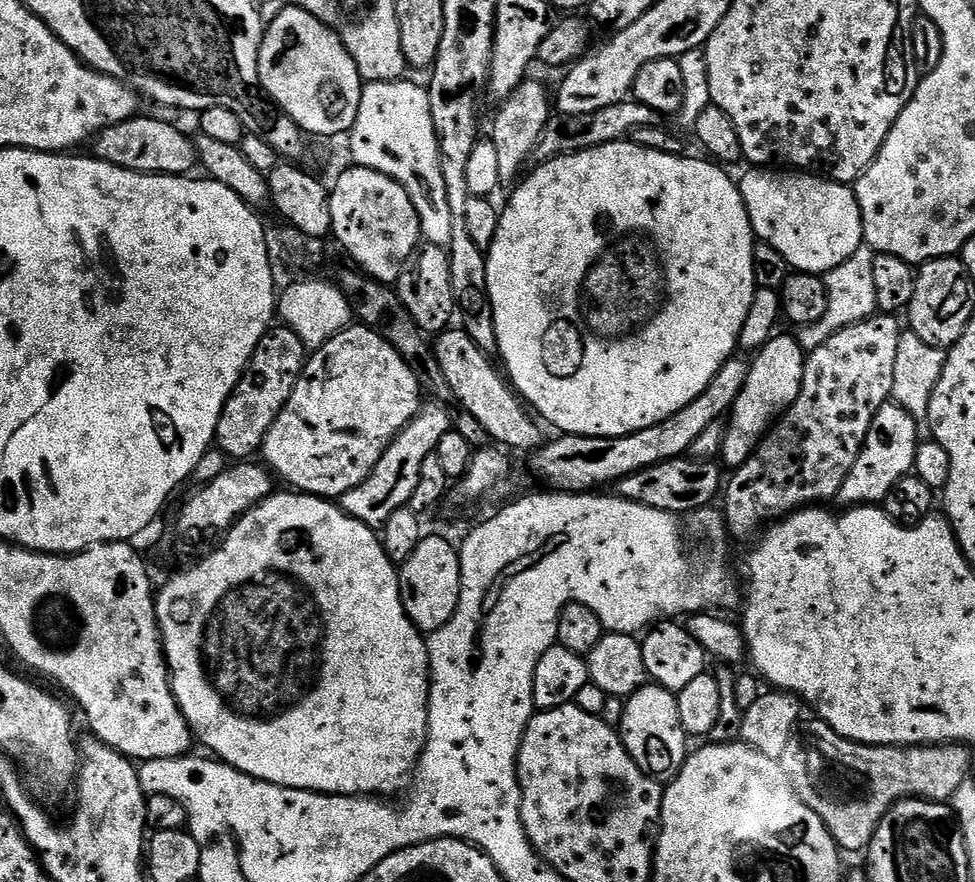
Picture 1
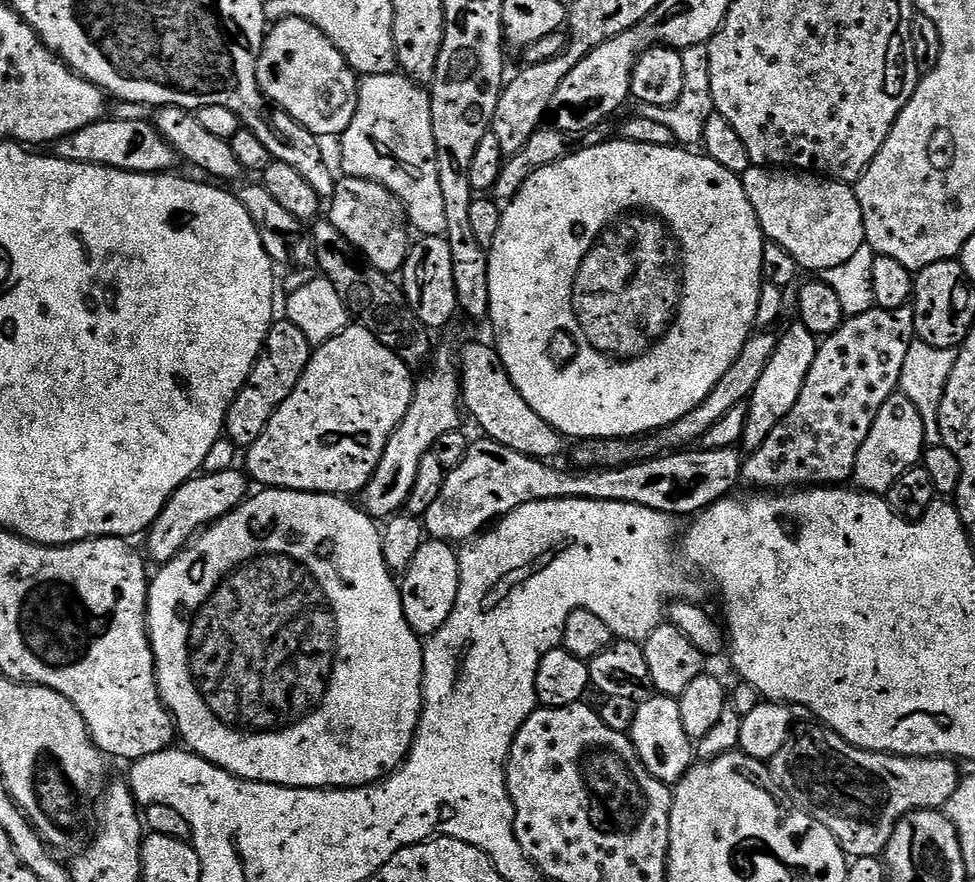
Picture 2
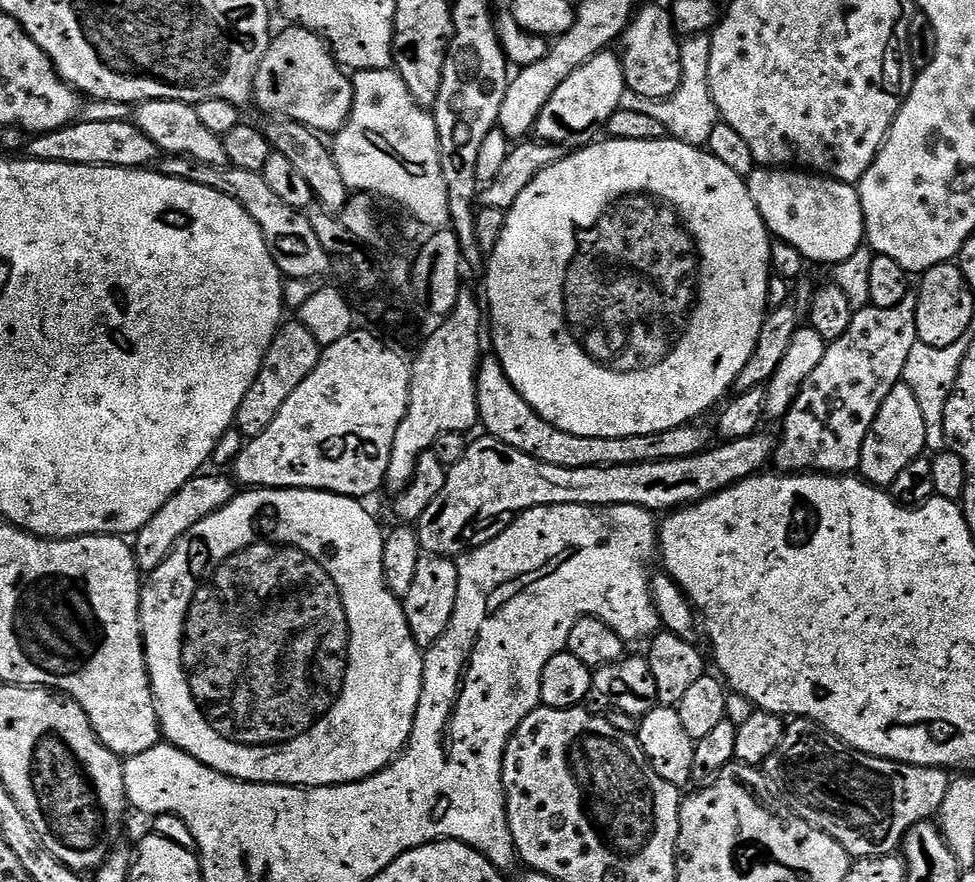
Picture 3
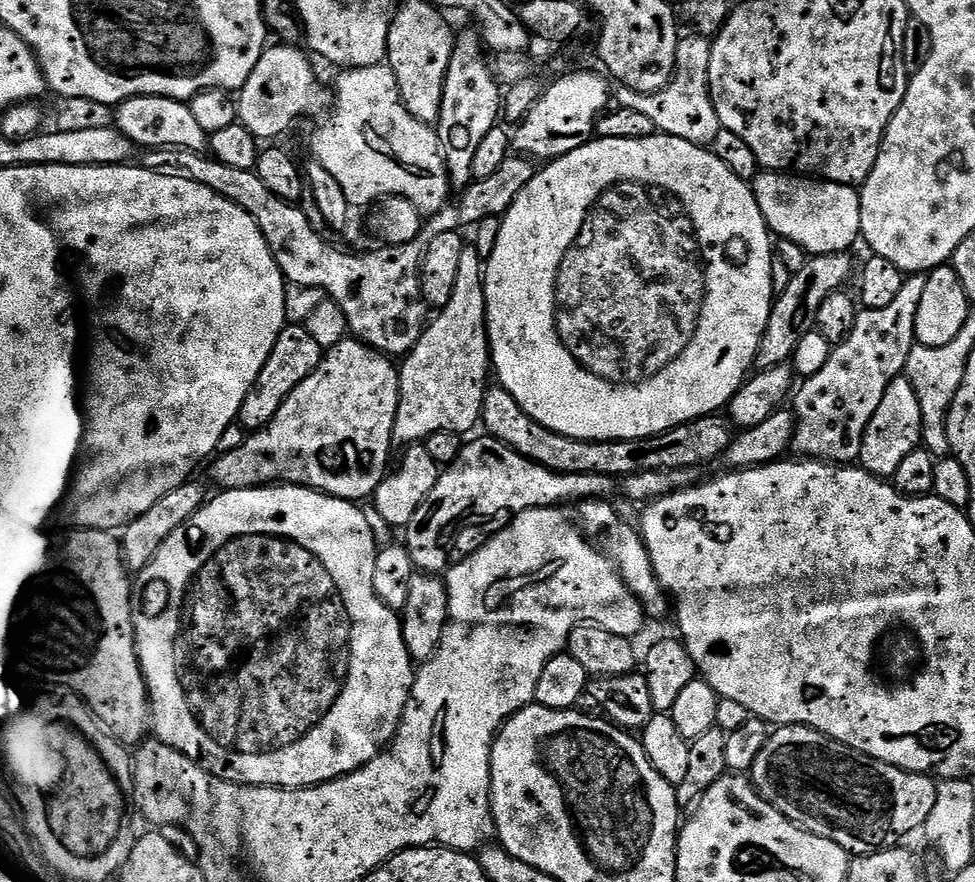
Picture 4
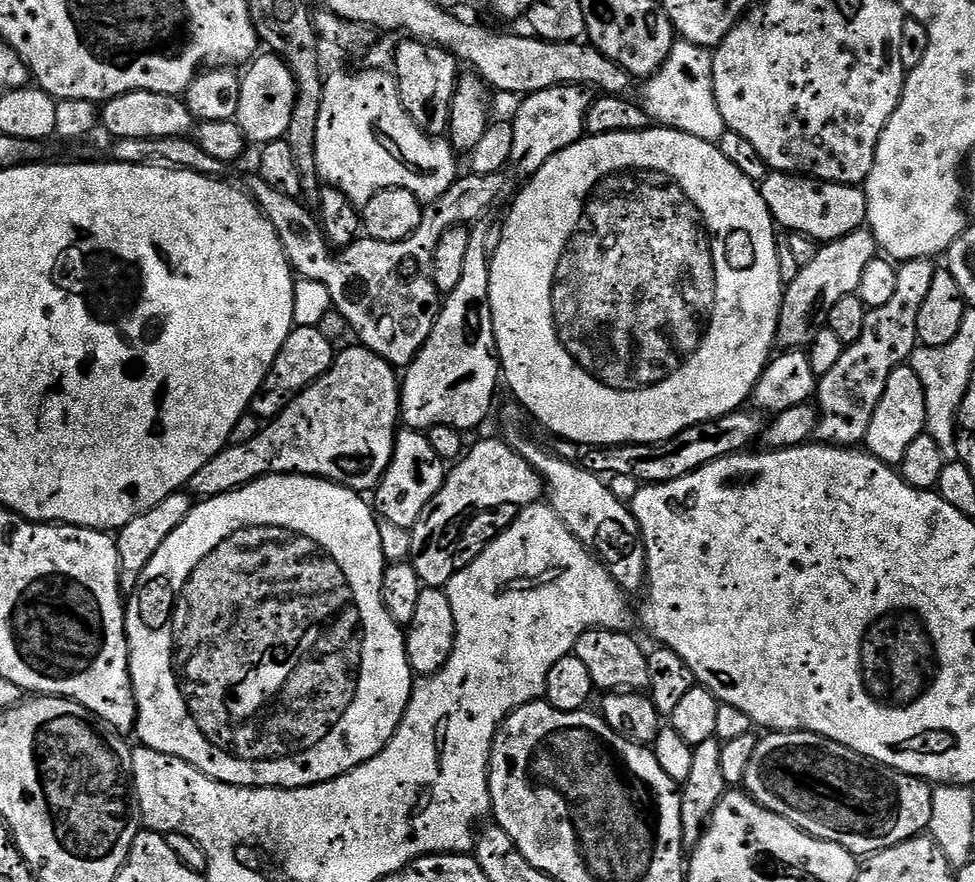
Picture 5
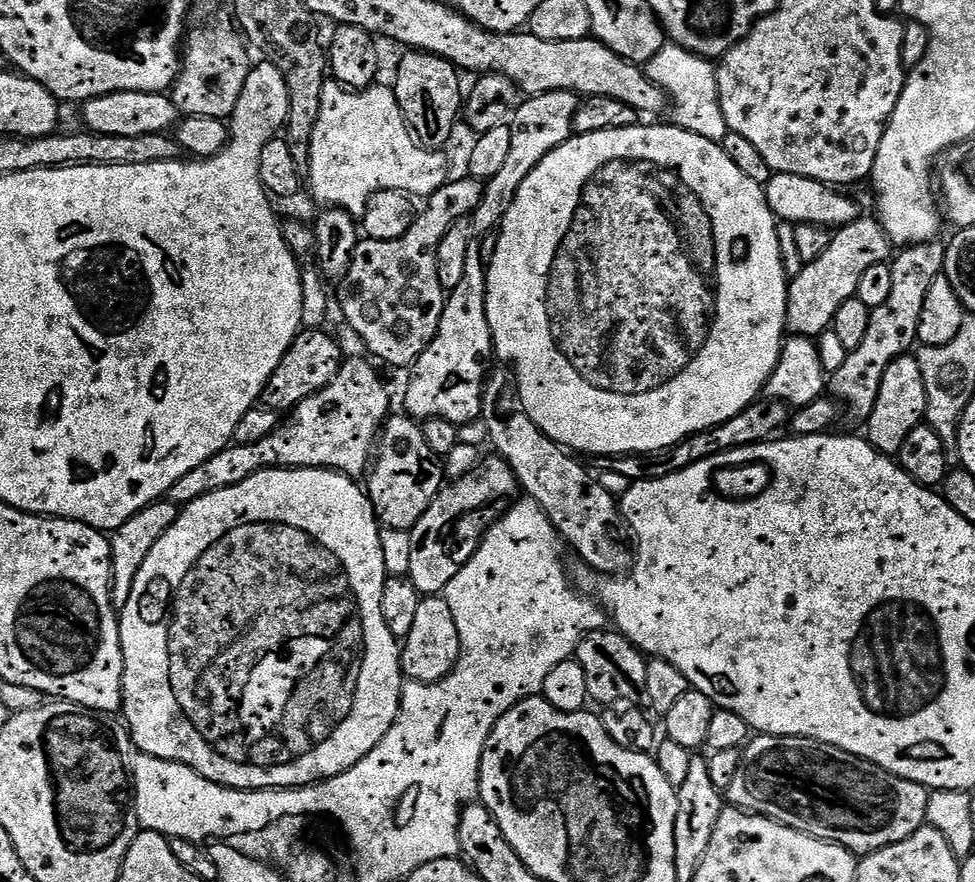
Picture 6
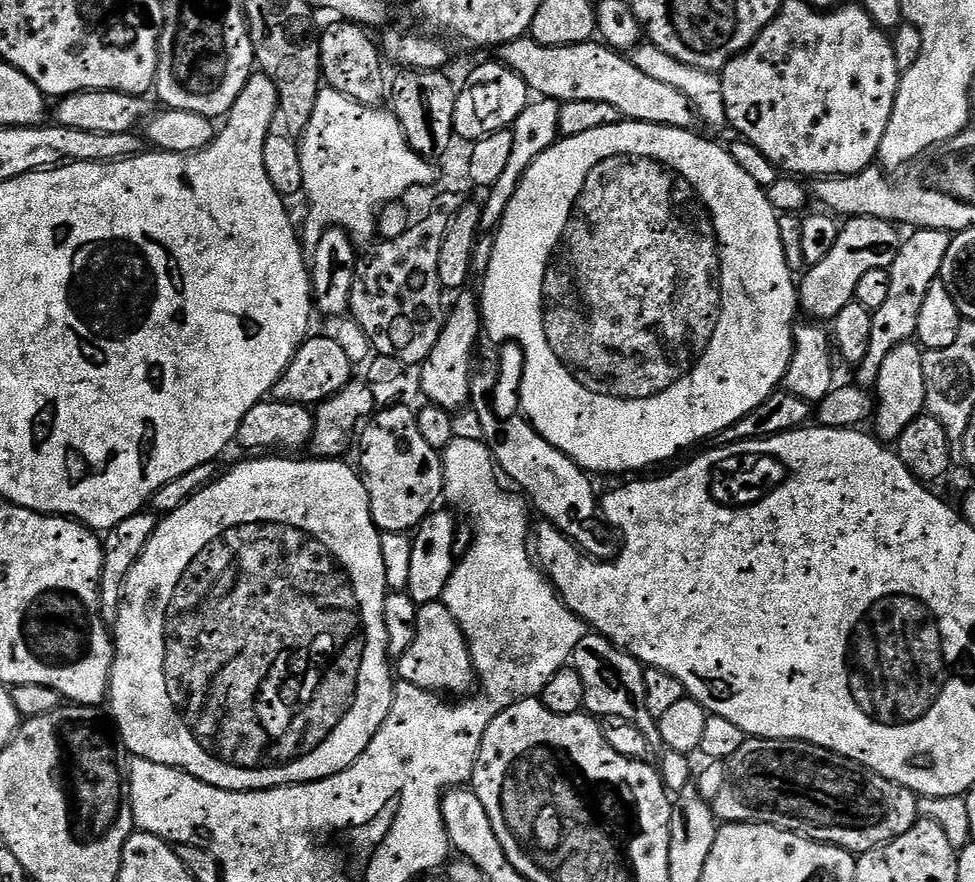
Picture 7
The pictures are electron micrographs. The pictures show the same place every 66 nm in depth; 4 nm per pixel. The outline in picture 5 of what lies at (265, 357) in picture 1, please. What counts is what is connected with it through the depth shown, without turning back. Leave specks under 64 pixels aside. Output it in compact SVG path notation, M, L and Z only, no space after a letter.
M293 327L291 334L282 342L282 350L278 350L278 358L274 358L274 366L266 374L258 394L254 394L250 412L261 422L273 420L302 390L309 388L322 374L330 370L334 359L334 344L326 338L319 327Z

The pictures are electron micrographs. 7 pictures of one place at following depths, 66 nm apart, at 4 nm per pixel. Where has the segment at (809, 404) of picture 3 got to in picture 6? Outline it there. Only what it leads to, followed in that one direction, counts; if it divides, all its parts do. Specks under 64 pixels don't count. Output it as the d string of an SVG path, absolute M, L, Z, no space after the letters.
M933 242L913 244L895 253L891 261L894 287L890 290L890 298L886 298L882 306L872 309L870 330L866 330L862 346L847 353L843 357L845 360L841 362L840 369L838 364L830 376L831 395L842 402L846 416L850 419L867 421L882 390L882 377L886 374L886 366L890 366L890 362L894 362L899 356L909 355L917 347L918 322L922 318L922 306L926 303L926 294L934 278L941 276L944 271L945 251L943 243Z

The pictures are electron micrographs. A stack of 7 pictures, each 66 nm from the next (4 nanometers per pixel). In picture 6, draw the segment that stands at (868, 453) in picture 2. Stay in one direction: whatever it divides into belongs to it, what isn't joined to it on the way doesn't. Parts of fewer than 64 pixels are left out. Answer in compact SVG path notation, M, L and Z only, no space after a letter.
M915 355L899 356L882 377L882 390L876 399L874 410L869 414L866 439L886 456L895 457L902 450L910 432L926 420L926 386L922 382L922 366L918 366Z

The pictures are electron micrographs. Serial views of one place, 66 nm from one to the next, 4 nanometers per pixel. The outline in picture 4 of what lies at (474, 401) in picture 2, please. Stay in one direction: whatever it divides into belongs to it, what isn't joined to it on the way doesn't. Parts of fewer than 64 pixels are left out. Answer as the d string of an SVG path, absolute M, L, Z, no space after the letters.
M489 387L484 393L482 428L487 435L522 453L526 458L546 466L552 472L566 474L606 474L623 478L642 474L646 470L682 470L700 468L711 460L719 461L732 445L734 425L727 415L700 416L685 424L674 426L657 436L637 440L579 440L566 434L552 432L542 422L530 418L522 406L505 388Z

